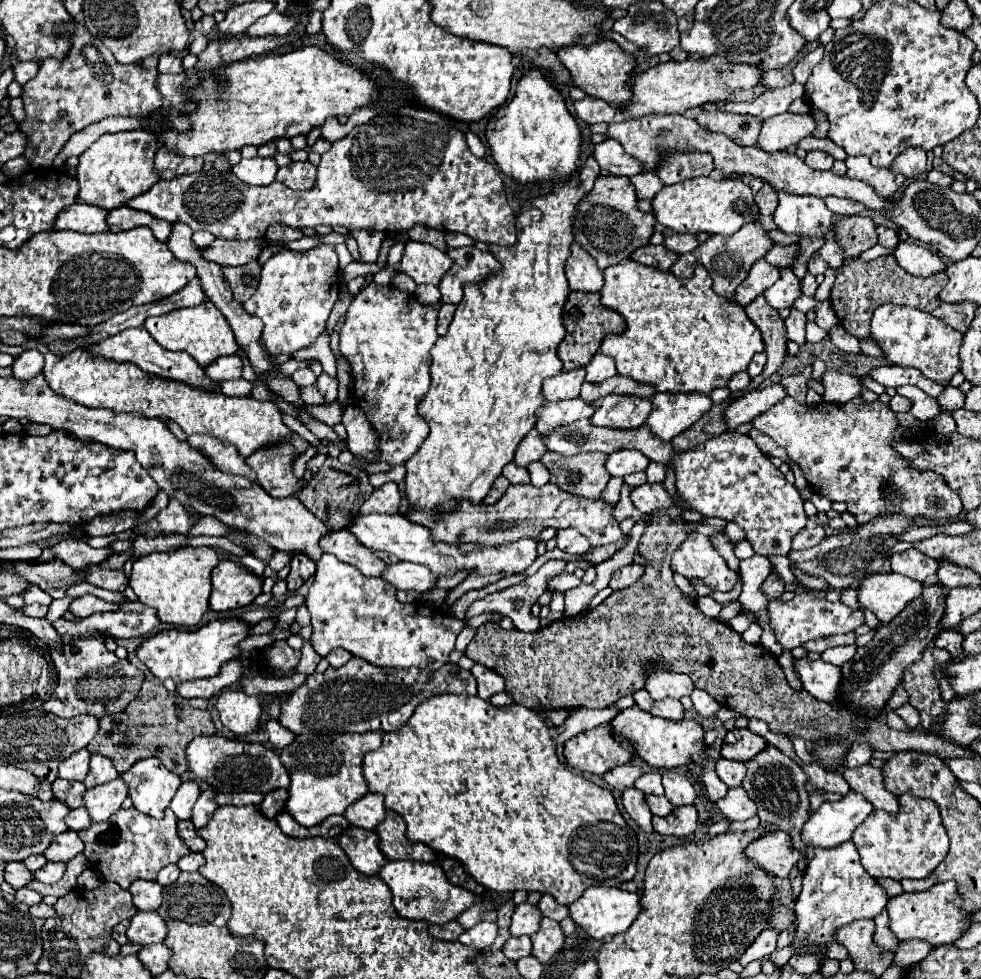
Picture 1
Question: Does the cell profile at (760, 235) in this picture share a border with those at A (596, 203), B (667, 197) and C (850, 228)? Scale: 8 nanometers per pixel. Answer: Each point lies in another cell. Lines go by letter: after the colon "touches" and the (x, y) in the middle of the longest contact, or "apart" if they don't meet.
A: touches (674, 262)
B: touches (735, 231)
C: apart

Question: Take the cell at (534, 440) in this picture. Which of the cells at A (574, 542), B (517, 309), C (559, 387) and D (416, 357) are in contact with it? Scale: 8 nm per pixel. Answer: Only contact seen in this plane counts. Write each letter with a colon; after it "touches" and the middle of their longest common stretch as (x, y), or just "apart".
A: apart
B: touches (520, 442)
C: apart
D: apart

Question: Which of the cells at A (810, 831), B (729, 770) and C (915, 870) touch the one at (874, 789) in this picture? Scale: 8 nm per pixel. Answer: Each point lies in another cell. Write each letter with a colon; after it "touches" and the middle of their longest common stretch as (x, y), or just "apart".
A: touches (864, 797)
B: apart
C: touches (889, 811)

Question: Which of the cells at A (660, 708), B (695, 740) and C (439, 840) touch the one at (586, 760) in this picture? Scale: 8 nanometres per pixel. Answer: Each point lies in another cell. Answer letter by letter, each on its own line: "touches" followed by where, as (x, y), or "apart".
A: apart
B: touches (620, 740)
C: touches (573, 768)

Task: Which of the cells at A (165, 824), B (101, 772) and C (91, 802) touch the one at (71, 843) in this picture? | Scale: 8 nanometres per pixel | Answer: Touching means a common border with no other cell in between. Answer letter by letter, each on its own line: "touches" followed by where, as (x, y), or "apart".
A: touches (82, 842)
B: apart
C: apart

